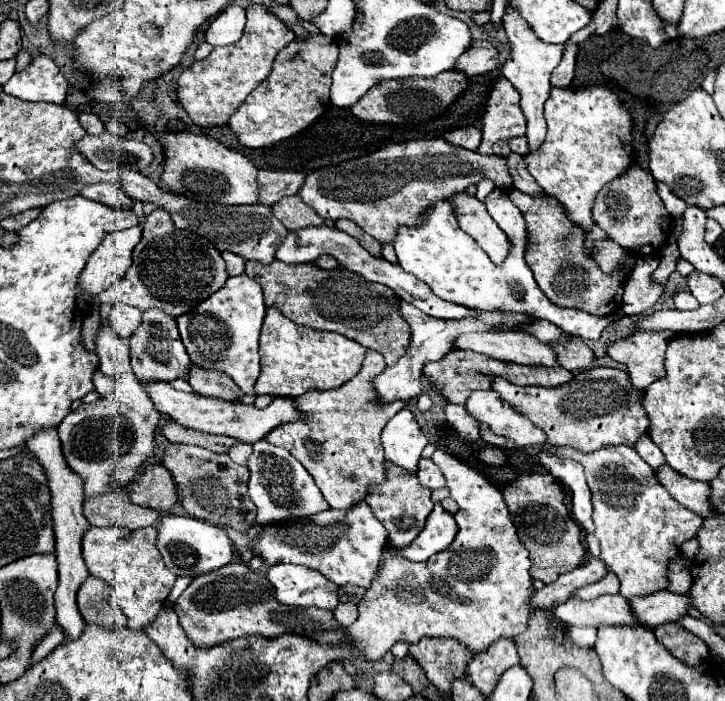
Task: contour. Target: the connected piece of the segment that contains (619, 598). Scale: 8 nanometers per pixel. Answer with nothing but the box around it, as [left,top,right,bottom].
[553,595,641,625]

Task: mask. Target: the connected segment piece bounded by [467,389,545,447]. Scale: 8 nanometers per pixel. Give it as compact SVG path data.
M493 389L475 391L467 399L467 409L477 421L487 423L497 435L511 439L517 447L545 443L545 433L515 411L507 401L503 401Z

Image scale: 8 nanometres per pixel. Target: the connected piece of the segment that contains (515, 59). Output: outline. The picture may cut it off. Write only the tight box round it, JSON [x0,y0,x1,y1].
[503,7,571,149]

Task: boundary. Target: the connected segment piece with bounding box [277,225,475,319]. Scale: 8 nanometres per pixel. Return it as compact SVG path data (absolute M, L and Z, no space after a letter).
M321 225L321 227L311 227L311 229L299 229L299 231L289 231L287 237L283 239L283 243L279 245L277 249L277 259L283 261L283 263L311 263L311 261L317 261L323 253L327 255L333 255L341 267L353 271L353 273L359 273L361 277L365 277L367 281L375 281L375 283L381 283L381 285L387 285L391 287L399 299L415 305L417 309L421 309L423 313L431 315L431 317L437 317L437 319L461 319L461 317L469 317L469 315L475 315L475 311L467 309L467 307L461 307L461 305L455 305L455 303L449 303L449 301L443 301L439 299L429 287L427 283L419 281L415 275L403 271L397 263L389 263L385 259L377 259L373 257L371 253L367 253L367 249L363 249L359 245L359 241L335 227L329 227L329 225Z

